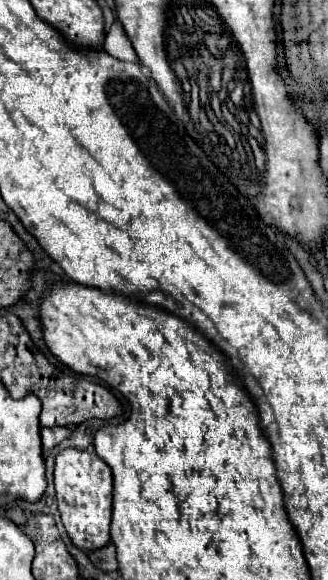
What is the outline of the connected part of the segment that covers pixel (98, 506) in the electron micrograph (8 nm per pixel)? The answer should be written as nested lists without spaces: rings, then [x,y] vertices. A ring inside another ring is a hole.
[[[66,448],[56,456],[54,486],[58,510],[72,544],[80,550],[96,550],[110,542],[112,520],[112,470],[96,454],[76,448]]]

